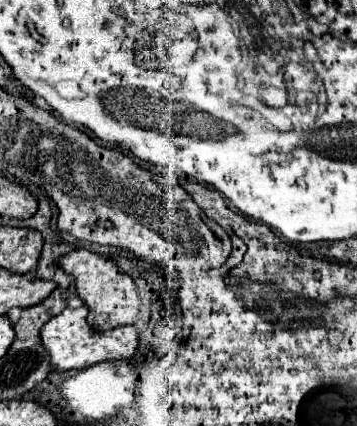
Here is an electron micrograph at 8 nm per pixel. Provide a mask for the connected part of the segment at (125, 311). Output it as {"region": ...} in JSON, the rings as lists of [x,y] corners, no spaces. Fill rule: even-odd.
{"region":[[[79,248],[79,250],[73,250],[73,252],[65,254],[65,256],[61,256],[57,260],[57,266],[63,272],[67,272],[69,276],[75,278],[77,296],[89,308],[87,324],[91,324],[91,328],[95,328],[95,330],[111,330],[111,328],[117,328],[117,326],[133,324],[133,320],[137,316],[137,310],[139,310],[139,296],[135,292],[133,280],[127,274],[123,274],[115,266],[113,260]],[[103,316],[105,316],[105,322],[103,322]]]}

